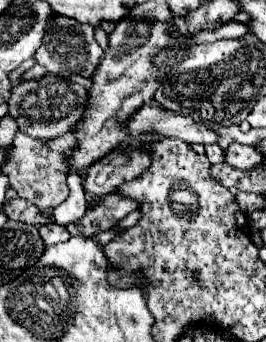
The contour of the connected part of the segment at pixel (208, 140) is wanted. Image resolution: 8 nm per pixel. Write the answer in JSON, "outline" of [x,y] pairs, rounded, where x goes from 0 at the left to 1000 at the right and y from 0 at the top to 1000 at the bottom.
{"outline":[[[583,298],[553,304],[553,316],[530,316],[508,327],[508,339],[485,357],[485,386],[508,398],[523,386],[568,386],[613,392],[620,404],[680,404],[703,421],[816,421],[823,392],[786,380],[778,368],[695,345],[658,339],[658,327],[605,322]]]}

